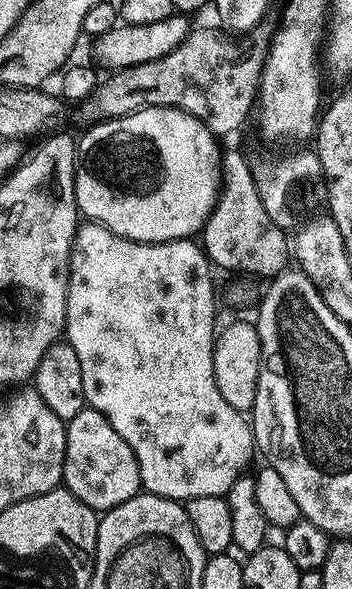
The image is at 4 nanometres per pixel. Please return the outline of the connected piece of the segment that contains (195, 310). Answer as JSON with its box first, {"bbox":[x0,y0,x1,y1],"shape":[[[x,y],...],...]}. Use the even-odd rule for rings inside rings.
{"bbox":[65,222,257,502],"shape":[[[83,222],[76,228],[75,241],[71,244],[71,273],[67,276],[67,323],[65,325],[65,340],[66,343],[73,346],[73,350],[77,350],[77,362],[81,362],[81,386],[83,387],[84,401],[86,401],[90,407],[96,408],[101,414],[105,414],[109,426],[113,426],[113,430],[117,430],[117,434],[121,434],[121,438],[125,438],[125,442],[129,442],[133,454],[139,459],[139,473],[141,474],[142,487],[146,489],[146,491],[152,492],[155,496],[164,496],[170,500],[178,500],[180,502],[186,502],[198,496],[226,496],[228,490],[238,482],[241,474],[247,472],[246,468],[250,466],[251,459],[257,456],[255,433],[251,430],[248,417],[244,415],[240,409],[229,406],[229,402],[225,402],[225,398],[221,398],[221,390],[217,390],[215,371],[213,370],[213,354],[215,353],[217,327],[215,328],[215,288],[211,285],[211,272],[213,273],[213,265],[211,261],[208,260],[206,252],[191,238],[185,240],[167,240],[163,244],[143,244],[139,240],[130,240],[124,236],[113,234],[113,230],[109,230],[104,224]]]}

